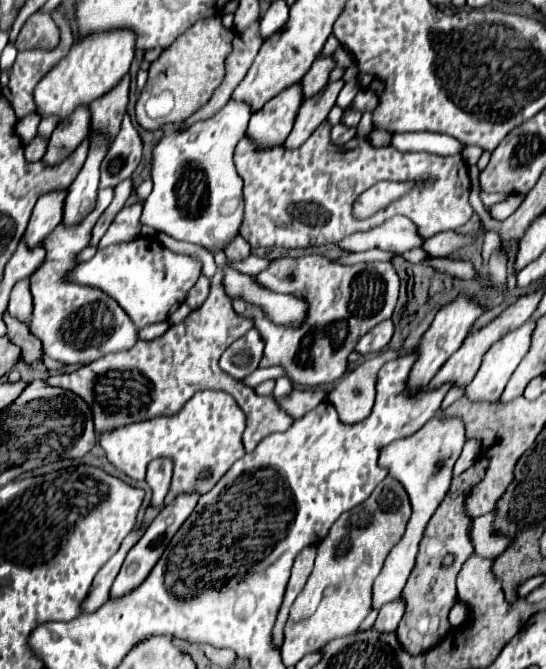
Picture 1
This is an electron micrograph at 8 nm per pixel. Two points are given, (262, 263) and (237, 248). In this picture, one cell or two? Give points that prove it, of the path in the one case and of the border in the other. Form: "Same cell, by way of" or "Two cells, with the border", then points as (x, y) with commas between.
Two cells, with the border (229, 261), (242, 261), (244, 259), (247, 259), (250, 256), (250, 254)

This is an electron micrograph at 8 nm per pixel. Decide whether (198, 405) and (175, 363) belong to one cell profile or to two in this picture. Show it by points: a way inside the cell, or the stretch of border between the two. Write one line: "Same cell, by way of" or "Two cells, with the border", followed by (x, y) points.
Two cells, with the border (144, 420), (162, 415), (176, 414), (200, 391), (223, 391), (230, 394), (239, 405), (239, 408), (245, 413), (246, 428), (243, 437)

